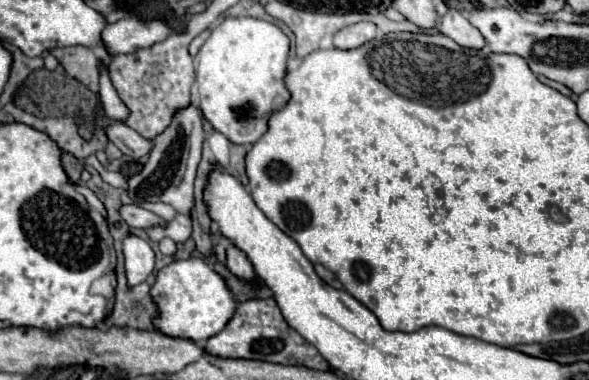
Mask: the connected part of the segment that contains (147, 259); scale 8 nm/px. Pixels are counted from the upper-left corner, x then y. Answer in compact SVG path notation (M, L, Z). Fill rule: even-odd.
M130 232L122 242L122 252L126 260L128 286L146 282L154 270L154 250L150 248L150 244Z

